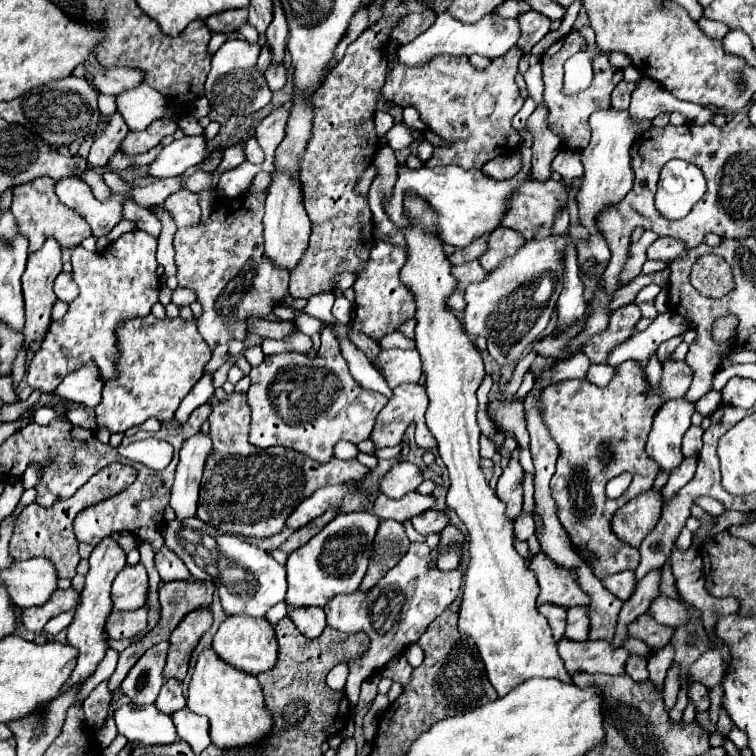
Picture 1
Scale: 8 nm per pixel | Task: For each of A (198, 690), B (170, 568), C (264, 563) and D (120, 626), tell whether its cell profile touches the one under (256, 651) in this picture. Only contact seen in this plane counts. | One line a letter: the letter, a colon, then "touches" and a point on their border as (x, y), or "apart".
A: touches (231, 664)
B: apart
C: touches (246, 614)
D: apart

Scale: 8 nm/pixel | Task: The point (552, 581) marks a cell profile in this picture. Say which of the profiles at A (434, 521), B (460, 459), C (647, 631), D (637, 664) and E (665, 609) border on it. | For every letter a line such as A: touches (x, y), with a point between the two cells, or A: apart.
A: apart
B: touches (536, 581)
C: apart
D: apart
E: apart

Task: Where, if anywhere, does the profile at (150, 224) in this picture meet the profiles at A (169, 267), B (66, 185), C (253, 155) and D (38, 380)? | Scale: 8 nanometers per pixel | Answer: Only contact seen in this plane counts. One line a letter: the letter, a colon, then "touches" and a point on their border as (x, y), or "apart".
A: touches (159, 220)
B: touches (123, 211)
C: apart
D: touches (146, 232)

